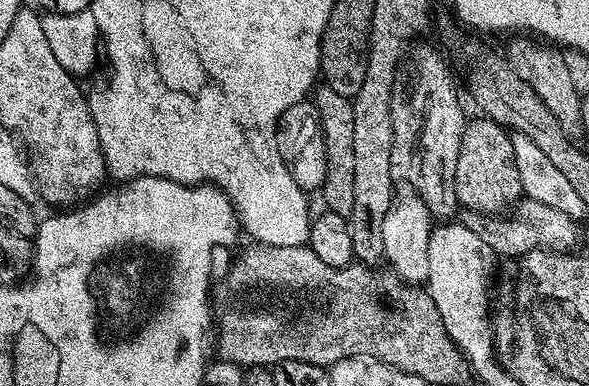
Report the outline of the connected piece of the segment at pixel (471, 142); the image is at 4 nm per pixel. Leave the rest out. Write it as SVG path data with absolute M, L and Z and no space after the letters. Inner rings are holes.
M478 116L475 122L474 119L467 121L466 130L462 133L460 156L456 160L456 180L454 181L454 191L458 197L459 207L475 210L477 214L502 216L518 205L523 193L520 172L516 172L516 160L512 156L510 135L511 131L507 127L485 116Z

